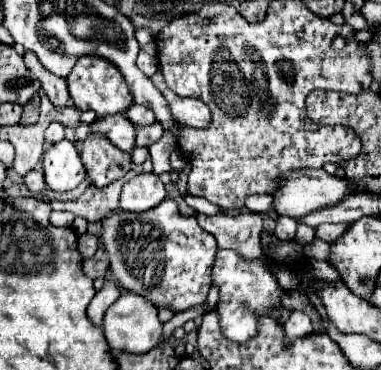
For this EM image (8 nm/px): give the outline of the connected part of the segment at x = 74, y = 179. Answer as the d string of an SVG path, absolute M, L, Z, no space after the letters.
M63 139L51 145L43 155L43 175L45 183L51 191L71 191L75 189L83 177L85 167L75 145L69 139Z

